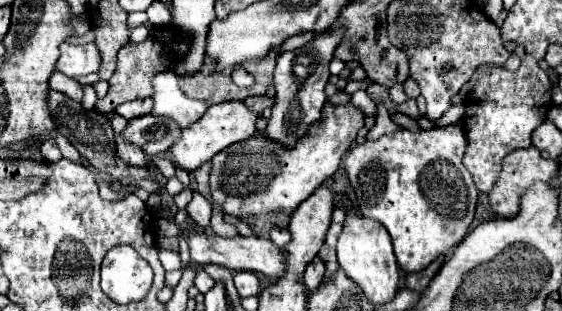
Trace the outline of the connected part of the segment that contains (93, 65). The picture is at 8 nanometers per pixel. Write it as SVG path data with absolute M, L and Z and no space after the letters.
M63 42L59 46L61 56L57 60L57 70L63 72L69 78L79 78L79 76L87 76L91 72L99 70L101 64L101 56L95 44L87 44L87 46L73 46Z

